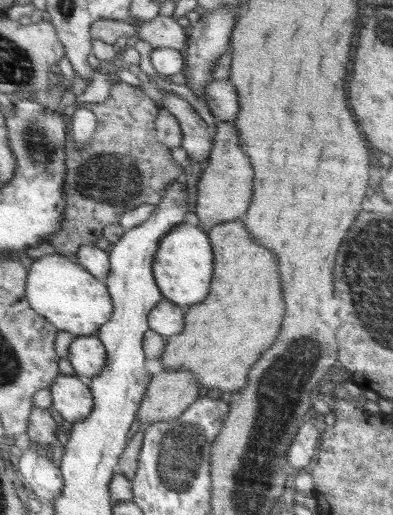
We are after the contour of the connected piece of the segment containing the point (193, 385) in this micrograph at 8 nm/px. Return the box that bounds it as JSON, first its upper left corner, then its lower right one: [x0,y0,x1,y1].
[136,370,204,427]

